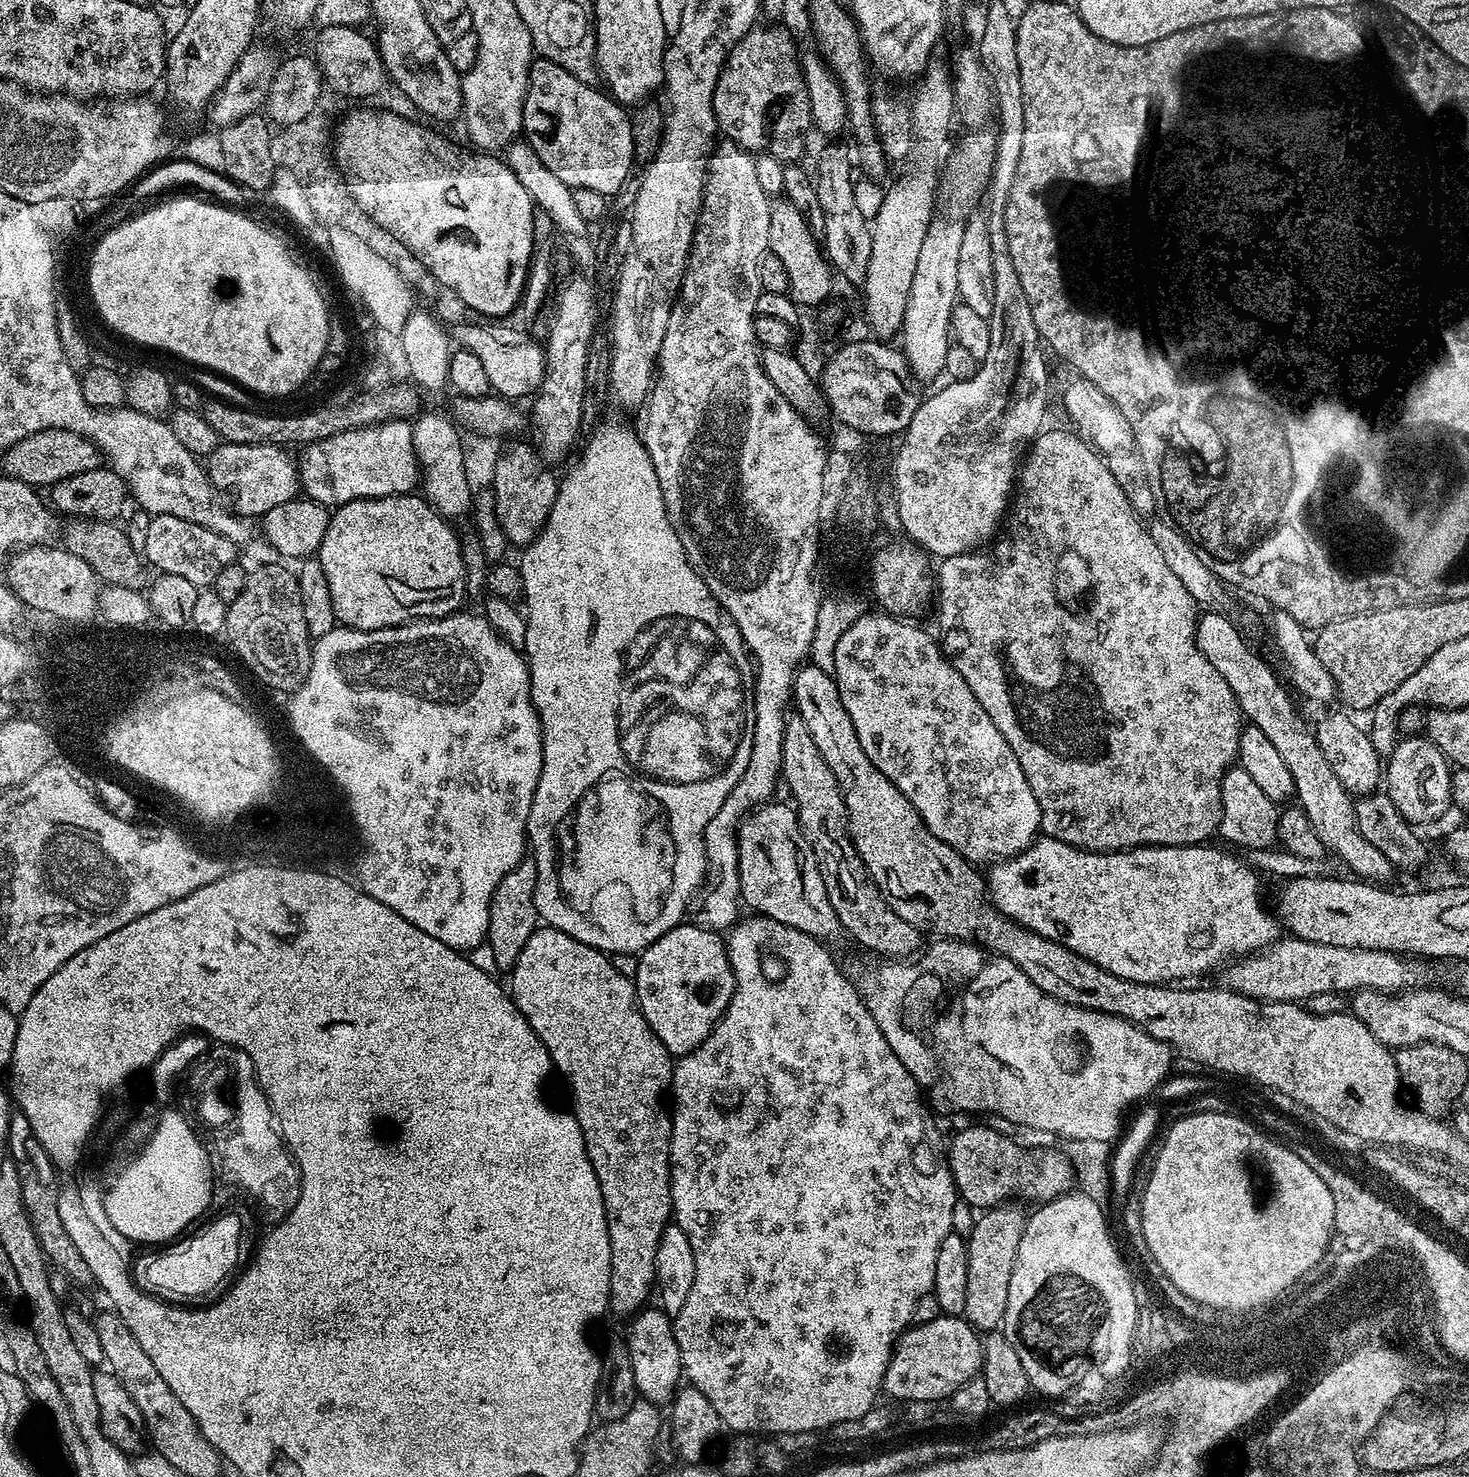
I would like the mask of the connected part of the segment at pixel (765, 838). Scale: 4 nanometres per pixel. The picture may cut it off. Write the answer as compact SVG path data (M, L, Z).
M765 802L759 808L752 809L737 831L736 845L738 846L741 901L747 907L749 904L752 907L749 909L753 913L768 916L782 926L793 928L807 936L814 936L821 942L827 941L827 936L841 935L840 922L831 906L818 860L800 829L797 809L791 803L788 803L789 805L776 803Z

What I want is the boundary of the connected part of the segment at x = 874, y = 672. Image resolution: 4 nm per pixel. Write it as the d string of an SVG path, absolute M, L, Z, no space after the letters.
M865 611L842 634L834 650L832 671L838 694L842 694L842 706L846 706L846 714L858 730L858 742L866 750L866 758L906 794L930 834L958 850L973 865L980 866L983 860L1008 860L1025 852L1040 832L1040 807L1018 758L1014 758L1014 750L1002 738L1002 730L982 710L982 702L974 698L966 678L946 659L933 633L931 636L926 629L907 624L907 619L895 614L875 611Z

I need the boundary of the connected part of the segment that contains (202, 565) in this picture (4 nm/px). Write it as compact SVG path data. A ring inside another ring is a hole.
M174 514L153 516L147 522L142 556L153 569L156 567L157 573L178 574L178 578L186 578L186 582L194 582L196 588L204 590L215 582L221 570L237 563L238 546L230 538L206 530L206 526L198 526L186 518L174 518Z

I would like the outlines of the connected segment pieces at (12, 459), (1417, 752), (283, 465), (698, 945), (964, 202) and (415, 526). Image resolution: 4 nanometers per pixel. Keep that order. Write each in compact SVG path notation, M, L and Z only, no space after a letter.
M69 428L38 430L38 434L30 434L30 438L22 438L22 442L4 451L2 460L3 475L26 482L40 490L94 470L102 464L100 447L82 434L74 434Z
M1424 734L1405 735L1397 740L1386 758L1386 791L1398 810L1413 826L1425 826L1442 815L1453 803L1451 778L1453 769L1442 750Z
M221 443L211 456L207 457L206 467L212 484L219 492L224 493L231 507L245 518L263 518L274 506L282 506L282 502L297 499L300 487L300 473L295 459L288 457L289 449L278 444L259 444L258 446L242 446L241 444Z
M681 922L638 956L636 1002L669 1056L690 1054L714 1030L736 989L725 937L695 922Z
M972 130L969 136L960 140L956 153L948 160L944 168L944 177L938 182L938 199L934 204L932 224L926 230L926 238L919 251L918 266L915 267L914 280L911 283L909 298L906 300L904 325L902 327L902 351L908 360L908 367L917 381L932 380L936 375L944 372L946 352L950 345L952 331L952 307L958 303L958 250L962 246L962 230L970 218L970 214L977 211L979 202L985 195L989 176L992 173L992 163L995 160L996 137L988 130Z
M409 494L407 496L383 496L382 498L378 498L377 500L355 500L354 502L350 502L349 504L339 505L339 507L337 507L335 511L333 511L331 515L329 515L328 525L326 526L326 538L322 538L322 546L320 547L318 553L320 565L322 566L322 570L326 574L326 582L330 585L330 602L334 604L334 614L336 615L337 621L339 621L339 623L343 625L343 627L357 628L358 630L362 630L363 632L369 632L370 630L393 628L394 626L398 626L399 624L406 624L409 623L409 621L418 620L421 618L425 620L441 620L443 616L450 616L453 612L461 611L463 604L460 603L462 603L463 600L466 600L466 570L464 569L462 560L461 537L456 537L456 532L454 529L451 528L451 526L453 525L449 523L447 519L441 516L439 512L437 512L435 508L432 507L428 500L426 500L425 497L420 494Z

